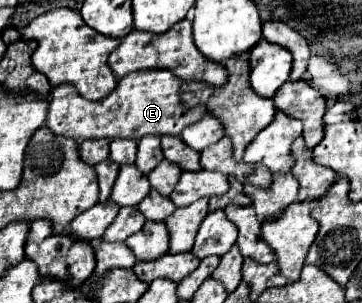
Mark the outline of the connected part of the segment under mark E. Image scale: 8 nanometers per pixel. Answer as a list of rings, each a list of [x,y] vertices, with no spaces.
[[[144,69],[138,73],[128,73],[120,79],[118,87],[100,101],[88,101],[70,85],[64,83],[50,93],[50,105],[46,115],[46,125],[56,135],[72,137],[72,139],[90,139],[90,137],[106,137],[106,139],[142,139],[144,135],[180,135],[180,131],[196,123],[204,111],[200,107],[188,109],[180,103],[180,83],[168,69]]]

